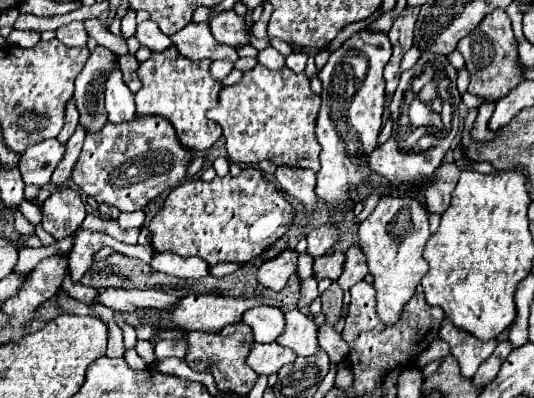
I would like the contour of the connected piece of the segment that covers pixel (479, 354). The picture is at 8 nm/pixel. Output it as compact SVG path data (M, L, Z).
M444 318L444 322L442 322L440 336L444 342L450 344L450 354L458 360L460 374L464 378L472 378L474 372L478 370L478 366L494 352L496 344L498 344L496 340L482 342L482 340L474 338L472 334L456 328L448 318Z

